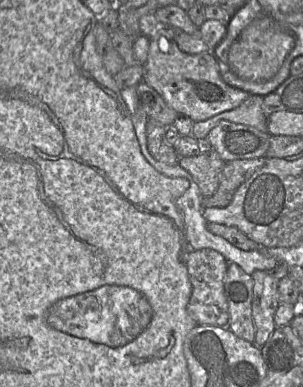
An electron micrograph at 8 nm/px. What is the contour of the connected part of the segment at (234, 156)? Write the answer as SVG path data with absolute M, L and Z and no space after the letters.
M221 120L208 133L205 145L214 149L225 161L265 157L270 146L271 135L268 131L260 131L255 127Z

